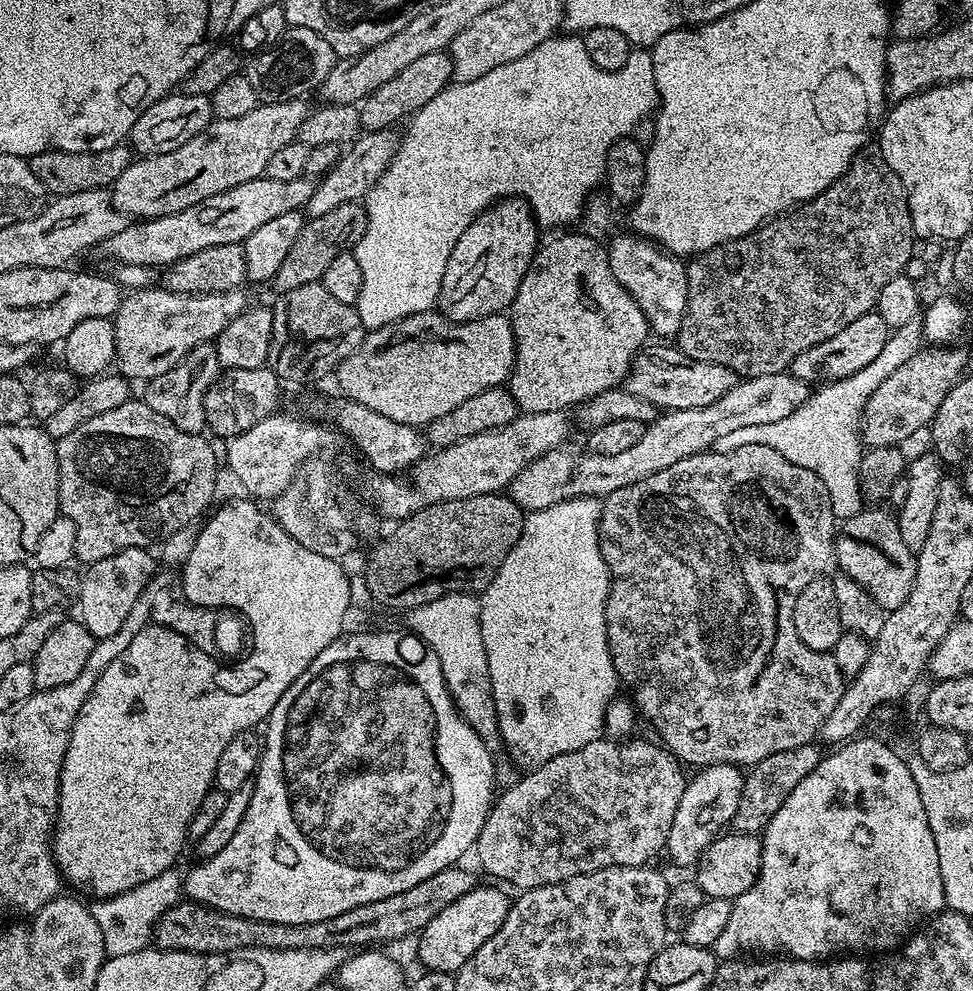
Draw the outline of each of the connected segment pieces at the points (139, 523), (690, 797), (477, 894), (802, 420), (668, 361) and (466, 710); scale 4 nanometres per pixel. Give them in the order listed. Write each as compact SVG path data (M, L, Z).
M133 398L118 406L118 410L109 410L106 414L98 414L98 418L90 418L90 422L82 422L78 430L62 437L56 445L56 457L60 467L60 511L69 516L76 527L76 554L75 559L81 560L84 566L98 562L102 558L117 556L122 550L135 548L145 543L148 532L156 528L156 512L152 509L152 500L208 500L216 492L216 456L212 448L203 440L203 435L183 432L175 428L162 414L150 410L143 399Z
M710 764L699 769L697 776L687 781L684 793L678 802L678 810L674 810L674 822L670 822L670 834L666 845L666 856L669 856L680 868L691 869L699 861L700 855L731 825L734 814L738 810L738 802L742 798L745 773L734 764Z
M483 886L471 888L469 892L462 894L462 898L458 898L456 902L450 902L450 906L446 906L446 910L442 910L442 914L434 914L434 918L430 918L426 927L420 929L418 933L420 941L416 944L416 956L424 963L423 967L427 971L453 974L459 972L463 964L478 950L478 946L482 946L482 942L486 942L498 931L508 913L510 896L503 892L503 890L505 891L503 887L492 887L496 888L483 888Z
M919 319L906 322L906 326L895 329L889 335L886 346L878 353L878 358L870 366L862 366L858 374L850 374L841 380L833 380L809 395L808 401L790 418L782 422L769 422L766 426L742 426L742 430L733 430L723 438L718 438L714 445L717 452L729 452L738 446L770 446L790 462L806 470L814 470L830 494L832 509L837 521L843 522L854 518L862 511L860 494L860 457L862 441L860 438L860 414L866 402L902 362L910 362L916 352L921 351L924 339L924 326Z
M649 343L640 349L622 384L627 392L650 402L658 410L694 410L698 406L710 406L710 402L718 402L718 398L738 382L736 373L726 366L698 362L675 346L667 348L664 345L667 343L656 343L660 344Z
M448 592L426 606L418 606L407 613L408 624L428 647L438 654L448 693L456 709L468 725L485 738L495 737L496 711L492 702L492 691L488 682L486 652L480 634L480 605L475 595L467 592Z

